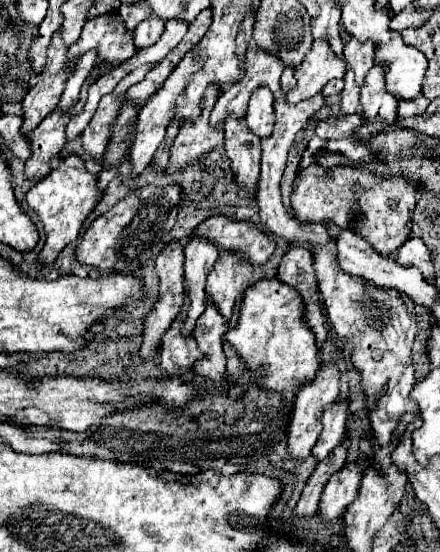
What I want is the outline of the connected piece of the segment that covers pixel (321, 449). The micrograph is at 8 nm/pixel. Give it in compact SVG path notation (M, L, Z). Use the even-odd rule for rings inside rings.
M337 399L335 403L327 405L323 413L323 431L313 449L313 455L319 461L327 459L327 455L331 455L331 451L343 441L347 413L349 413L349 403L345 399Z

